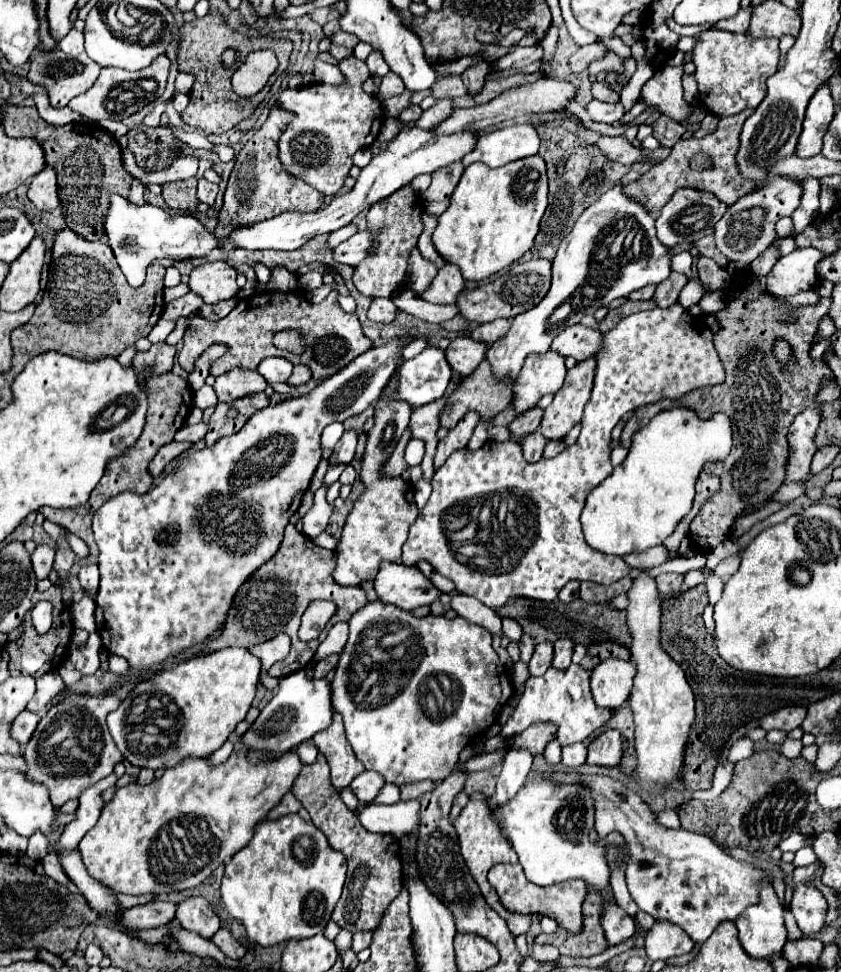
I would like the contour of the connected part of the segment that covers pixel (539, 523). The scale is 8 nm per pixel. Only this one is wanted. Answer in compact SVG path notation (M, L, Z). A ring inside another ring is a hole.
M680 303L666 309L656 307L640 311L621 319L608 333L602 333L602 347L596 353L596 361L594 389L584 407L580 437L560 455L552 459L542 457L538 463L530 465L522 457L522 447L516 441L486 441L476 451L462 449L448 457L448 461L434 473L428 505L410 527L410 537L402 553L404 565L416 565L420 559L426 559L438 573L454 581L456 591L472 595L492 609L504 605L508 597L554 601L560 589L572 579L610 585L628 575L630 567L620 557L604 555L586 545L580 529L580 513L586 495L612 473L610 431L626 411L634 411L640 405L664 397L680 399L692 389L720 385L724 381L724 369L714 349L710 327L702 319L692 317ZM502 499L506 499L506 513L500 515Z

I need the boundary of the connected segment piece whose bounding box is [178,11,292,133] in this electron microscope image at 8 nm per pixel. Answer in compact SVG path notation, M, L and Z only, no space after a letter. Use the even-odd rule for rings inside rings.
M210 11L206 17L202 19L194 19L192 23L186 23L180 31L180 49L178 49L178 69L182 71L190 71L196 75L196 83L190 91L190 103L188 107L182 111L182 121L190 127L196 127L196 129L202 129L206 133L224 133L224 131L230 131L234 129L242 119L250 117L254 113L254 109L262 103L262 99L266 97L268 93L268 87L274 83L274 79L288 67L288 61L290 61L290 53L292 53L292 41L290 39L276 39L276 37L268 37L268 35L258 37L244 37L240 31L236 29L230 29L226 21L222 21L222 15L218 11ZM226 47L232 47L232 49L238 49L240 55L250 55L252 51L260 51L260 49L272 49L280 61L280 67L278 71L272 75L270 83L254 97L250 99L244 99L244 97L238 97L234 91L232 91L232 85L230 85L230 79L232 79L232 73L238 69L238 65L234 67L222 67L220 65L220 57L222 51Z

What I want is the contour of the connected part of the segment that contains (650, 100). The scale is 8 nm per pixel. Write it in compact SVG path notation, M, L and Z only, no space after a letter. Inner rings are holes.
M666 65L642 87L642 99L648 105L658 105L658 111L674 121L682 121L690 113L690 105L682 99L682 75L684 69L680 65Z

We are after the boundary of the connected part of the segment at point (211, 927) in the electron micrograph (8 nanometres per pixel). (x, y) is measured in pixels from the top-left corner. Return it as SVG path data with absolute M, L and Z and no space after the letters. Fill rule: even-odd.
M204 897L184 899L176 909L176 919L184 929L196 931L206 939L210 939L220 929L220 919Z

